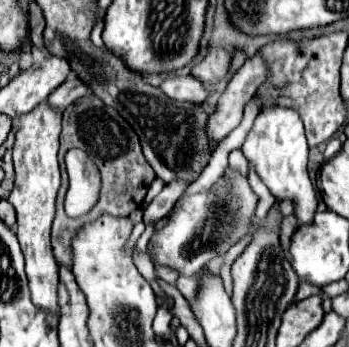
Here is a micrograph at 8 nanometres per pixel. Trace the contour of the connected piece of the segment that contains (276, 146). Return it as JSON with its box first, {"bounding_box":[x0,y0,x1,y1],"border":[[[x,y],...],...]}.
{"bounding_box":[243,106,317,224],"border":[[[285,106],[263,108],[257,114],[255,124],[249,130],[243,144],[245,158],[255,164],[259,178],[265,182],[271,194],[279,200],[295,202],[295,216],[299,218],[299,224],[311,222],[317,208],[317,196],[307,174],[307,152],[309,148],[303,134],[301,116],[295,108],[285,108]]]}

